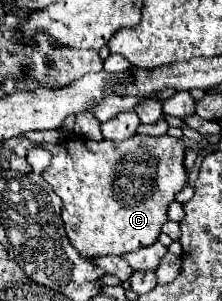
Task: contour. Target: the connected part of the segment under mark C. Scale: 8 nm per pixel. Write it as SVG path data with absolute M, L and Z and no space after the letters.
M72 136L46 150L52 154L52 164L42 172L42 178L62 198L62 220L70 244L82 258L98 258L106 254L122 256L138 248L150 246L158 240L160 228L168 222L168 204L174 194L188 182L184 168L184 140L172 136L130 136L126 140L102 140L92 142L82 136Z

